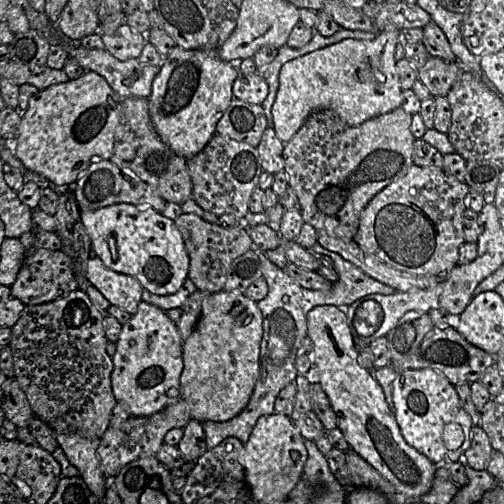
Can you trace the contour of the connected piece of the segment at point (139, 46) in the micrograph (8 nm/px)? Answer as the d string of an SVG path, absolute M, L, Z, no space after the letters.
M124 24L114 34L102 34L105 49L120 61L138 59L144 47L142 33Z

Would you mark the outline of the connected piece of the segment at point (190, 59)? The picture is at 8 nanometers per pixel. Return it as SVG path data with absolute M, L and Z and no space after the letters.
M178 45L164 57L148 98L149 114L157 134L175 154L186 160L192 158L203 150L216 133L216 125L233 99L232 86L240 73L238 64L241 61L223 61L218 49L186 50Z

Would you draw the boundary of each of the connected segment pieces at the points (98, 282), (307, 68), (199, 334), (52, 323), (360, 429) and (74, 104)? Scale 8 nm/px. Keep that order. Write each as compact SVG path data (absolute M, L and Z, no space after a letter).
M98 257L87 261L84 276L111 305L136 314L144 289L136 278L108 269Z
M400 30L382 31L373 40L345 39L286 62L279 73L279 88L272 106L274 130L286 144L308 116L319 110L332 110L349 126L358 126L374 117L387 114L402 105L402 89L396 69L395 51Z
M219 292L208 295L202 303L201 315L193 332L183 343L183 371L180 376L182 398L188 404L191 417L204 421L225 422L237 416L247 406L259 376L262 340L262 313L255 301L241 292Z
M82 290L49 303L25 306L11 328L9 347L12 351L14 378L25 393L34 416L55 433L74 433L89 439L101 439L109 427L117 402L111 385L112 358L107 354L108 340L103 328L105 313L93 306Z
M319 305L312 308L307 313L307 334L314 346L313 366L319 370L320 384L337 416L338 428L350 447L385 477L398 494L409 502L419 501L420 497L431 489L437 466L405 441L380 384L372 372L359 364L358 349L348 327L346 309L334 305Z
M93 71L40 90L21 117L15 156L27 170L45 177L55 188L70 189L93 161L110 160L123 99Z

